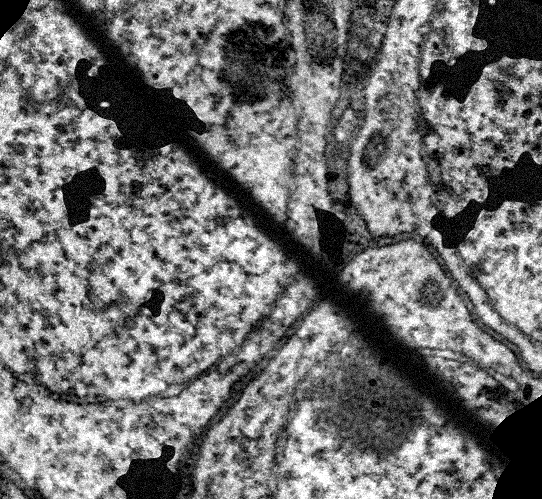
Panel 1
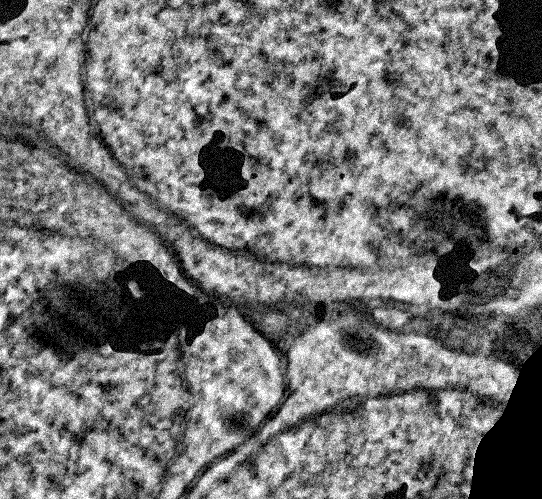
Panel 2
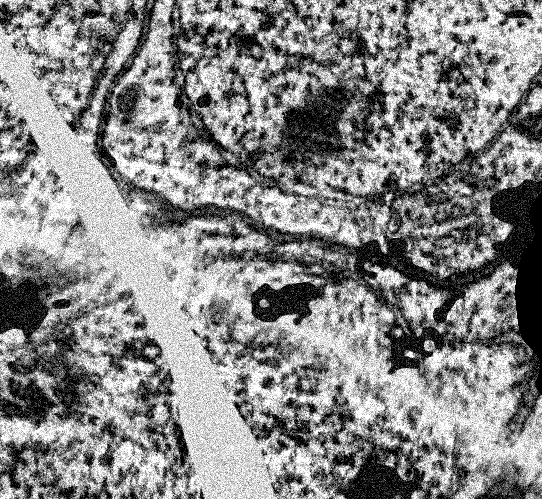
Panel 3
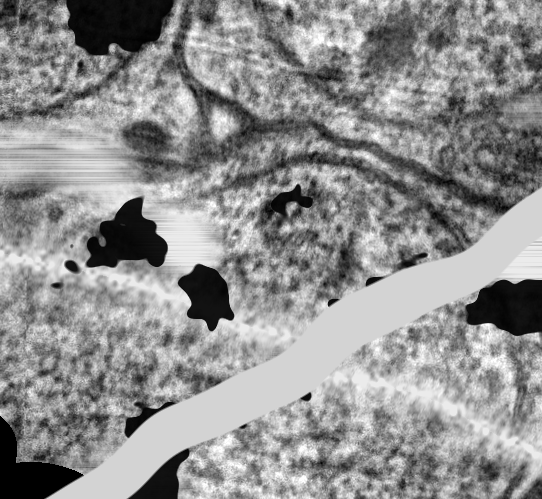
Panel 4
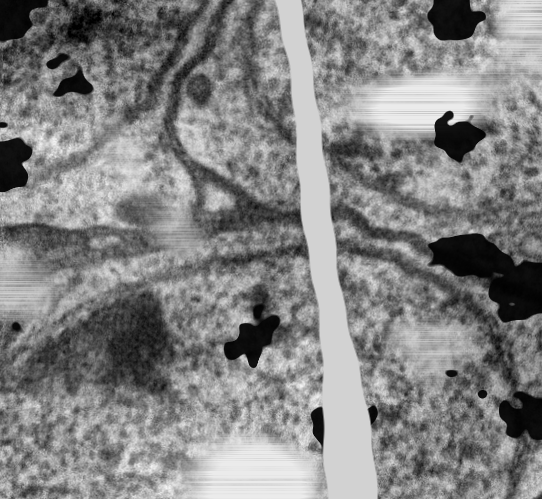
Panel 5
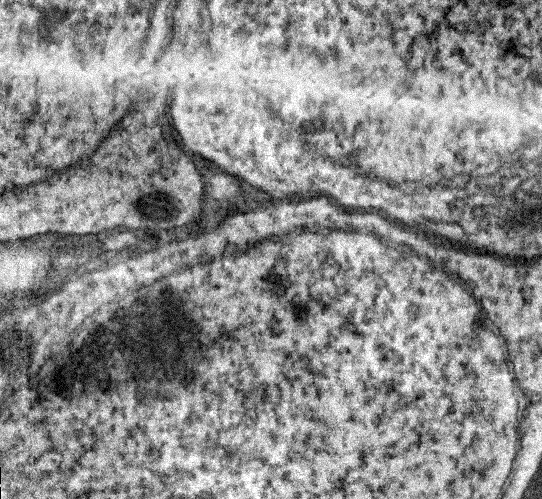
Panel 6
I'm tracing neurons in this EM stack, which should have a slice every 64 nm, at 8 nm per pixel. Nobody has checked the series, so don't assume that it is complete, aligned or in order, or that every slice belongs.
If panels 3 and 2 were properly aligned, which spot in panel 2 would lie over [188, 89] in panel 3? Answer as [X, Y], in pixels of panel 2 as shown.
[184, 406]

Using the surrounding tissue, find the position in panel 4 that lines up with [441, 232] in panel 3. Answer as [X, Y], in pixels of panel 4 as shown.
[512, 151]

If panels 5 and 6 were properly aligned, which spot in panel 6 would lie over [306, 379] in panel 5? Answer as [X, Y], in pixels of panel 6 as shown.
[332, 353]

